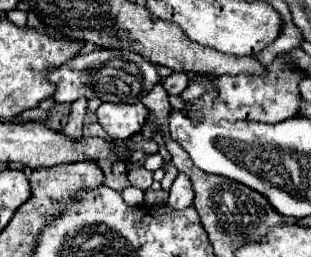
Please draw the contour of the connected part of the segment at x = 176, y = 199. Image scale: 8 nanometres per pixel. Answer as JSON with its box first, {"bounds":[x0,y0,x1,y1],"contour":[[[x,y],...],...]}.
{"bounds":[168,173,194,209],"contour":[[[178,173],[172,189],[170,189],[170,197],[168,197],[168,205],[174,209],[186,209],[190,207],[194,201],[194,189],[190,179],[184,173]]]}

